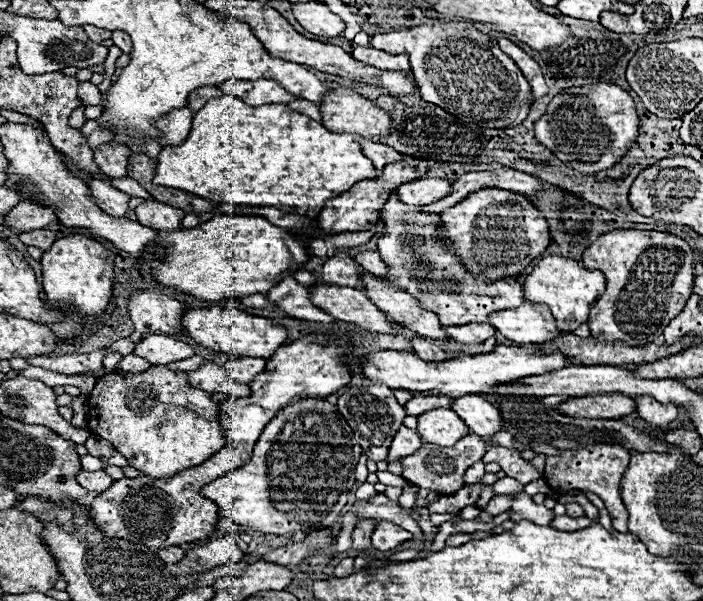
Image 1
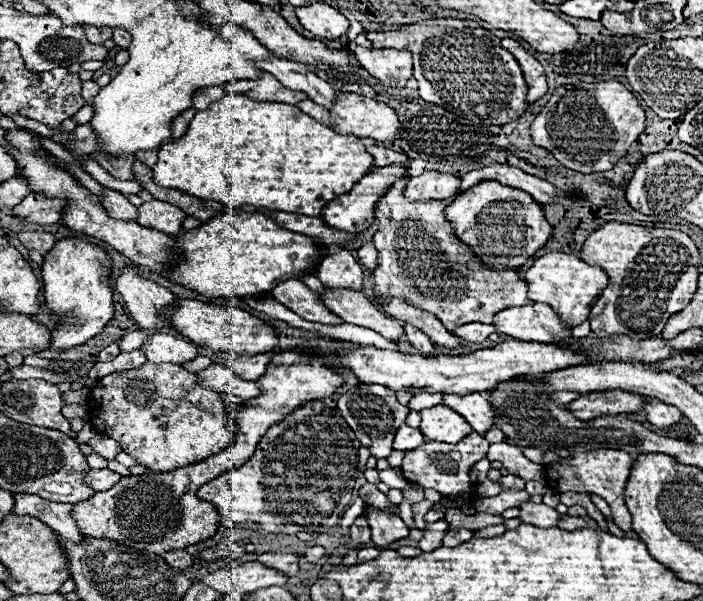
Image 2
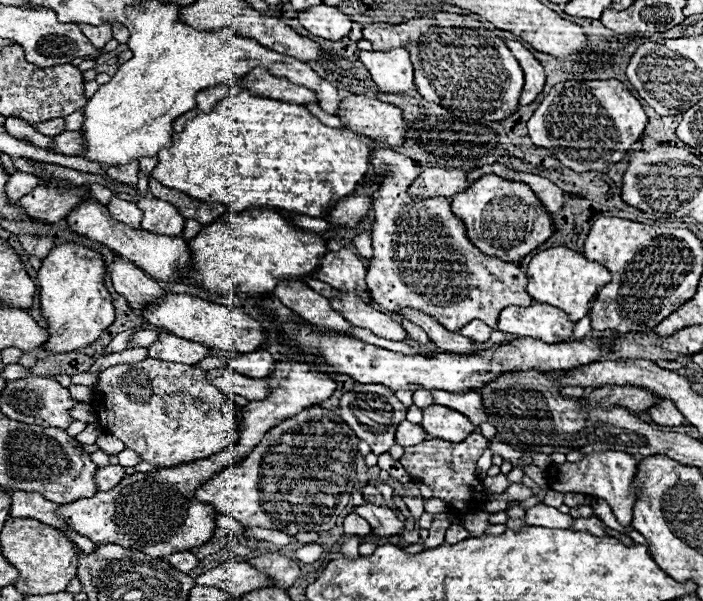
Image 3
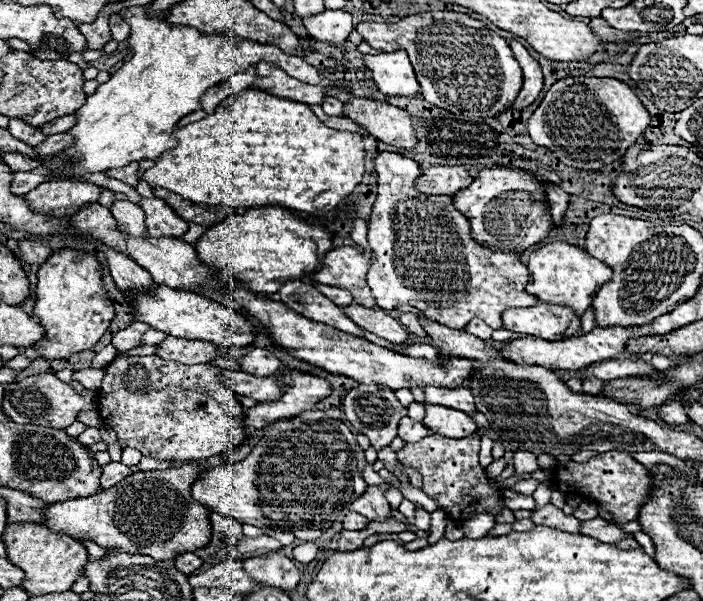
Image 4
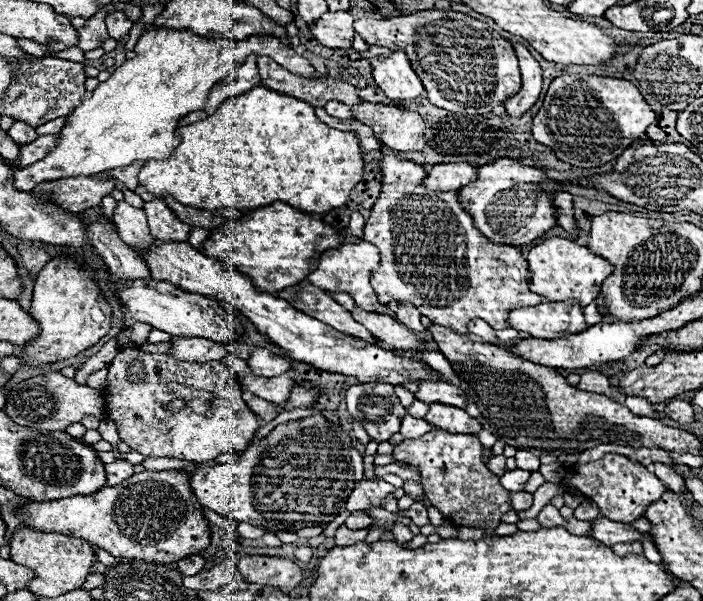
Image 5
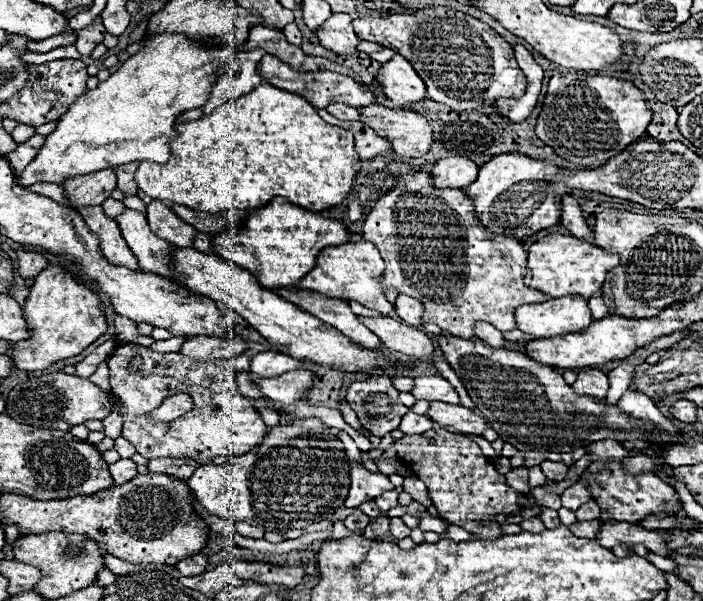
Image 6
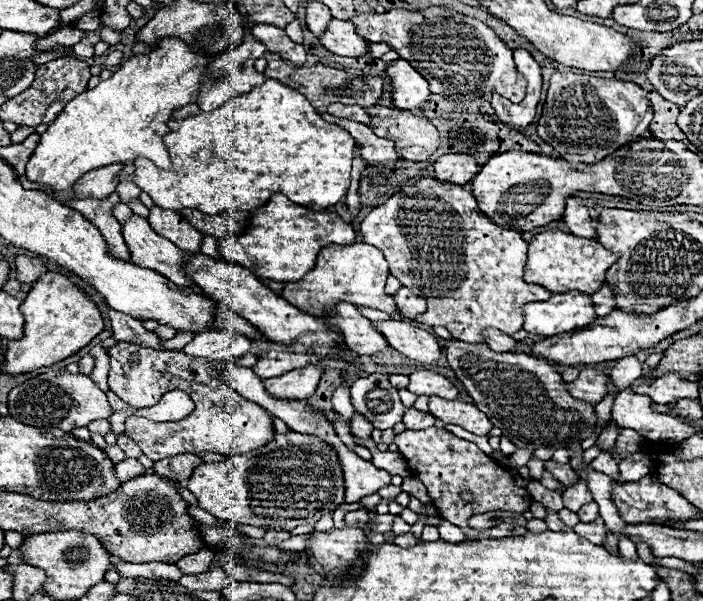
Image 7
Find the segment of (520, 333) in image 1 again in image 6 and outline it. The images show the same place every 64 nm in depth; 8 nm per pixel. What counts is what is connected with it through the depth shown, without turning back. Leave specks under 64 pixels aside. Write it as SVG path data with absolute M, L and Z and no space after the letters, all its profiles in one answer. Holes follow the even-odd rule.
M570 294L542 304L524 304L516 308L518 328L536 338L552 338L584 330L592 322L588 302Z

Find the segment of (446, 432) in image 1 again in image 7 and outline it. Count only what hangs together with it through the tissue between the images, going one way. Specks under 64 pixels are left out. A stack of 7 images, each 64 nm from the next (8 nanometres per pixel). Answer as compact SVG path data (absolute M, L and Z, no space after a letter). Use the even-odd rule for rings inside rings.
M432 396L430 414L434 414L444 424L458 424L478 436L488 436L492 430L492 420L474 404L468 404L464 400L444 400L440 396Z

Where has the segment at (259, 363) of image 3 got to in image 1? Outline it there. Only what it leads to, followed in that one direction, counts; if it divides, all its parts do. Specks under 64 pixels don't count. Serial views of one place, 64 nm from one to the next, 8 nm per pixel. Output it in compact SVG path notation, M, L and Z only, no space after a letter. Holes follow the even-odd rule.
M240 356L232 362L228 362L224 368L228 370L228 374L242 384L252 382L260 372L264 372L266 360L264 358L250 358L250 356Z

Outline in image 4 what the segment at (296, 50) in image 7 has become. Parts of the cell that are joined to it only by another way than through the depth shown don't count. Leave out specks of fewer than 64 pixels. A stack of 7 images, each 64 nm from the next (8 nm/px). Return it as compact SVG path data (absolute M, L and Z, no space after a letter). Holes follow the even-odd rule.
M140 6L120 12L120 16L126 22L130 22L130 26L132 26L130 44L134 48L136 58L124 62L124 66L118 68L108 82L100 84L98 90L86 98L86 104L74 112L78 120L76 120L76 126L72 126L68 130L68 134L74 140L74 144L70 148L58 152L52 160L44 160L34 170L13 172L12 192L14 194L28 194L40 182L46 182L52 172L56 172L60 176L84 176L84 174L94 174L94 172L106 172L110 168L124 168L130 162L160 158L166 150L172 150L178 144L172 138L176 124L184 118L184 114L190 114L192 110L202 108L200 96L208 88L228 80L236 72L244 72L250 64L258 64L260 60L268 60L268 62L280 66L286 74L292 74L292 78L300 78L302 82L308 82L308 84L324 84L326 82L324 78L320 78L320 74L316 72L314 66L304 62L304 58L284 54L274 44L260 44L254 40L238 40L230 34L206 36L206 34L200 34L198 30L192 30L186 26L168 26L168 22L164 22L166 12L158 14L156 18L148 18L144 8L140 8Z

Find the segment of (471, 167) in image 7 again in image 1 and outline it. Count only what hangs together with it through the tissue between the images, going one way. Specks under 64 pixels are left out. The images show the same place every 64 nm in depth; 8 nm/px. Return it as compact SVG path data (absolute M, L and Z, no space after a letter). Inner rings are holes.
M424 176L412 182L406 182L398 188L398 196L402 202L408 202L410 206L424 206L432 204L436 200L446 198L452 192L452 182L446 178L432 178Z

